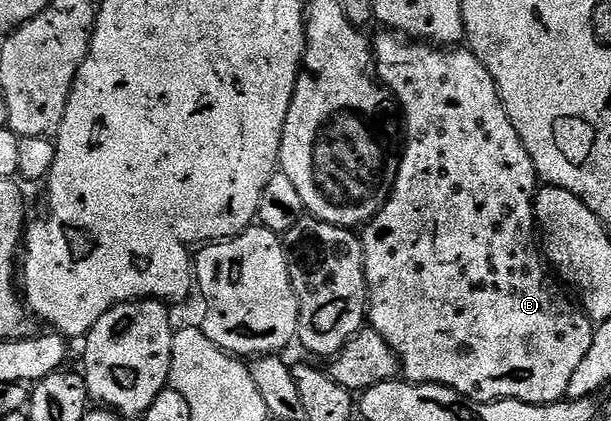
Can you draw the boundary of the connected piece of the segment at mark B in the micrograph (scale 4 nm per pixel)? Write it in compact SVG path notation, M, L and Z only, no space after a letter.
M383 30L380 33L380 36L373 40L373 71L378 83L391 93L401 109L401 116L405 121L405 143L398 157L399 173L395 175L391 199L385 202L383 209L372 220L367 221L361 232L370 327L374 328L377 334L381 334L381 338L385 338L385 342L395 351L395 355L399 358L402 375L410 383L440 384L467 397L468 400L481 404L490 404L493 400L552 404L562 400L567 396L569 382L573 382L573 374L576 373L577 366L581 366L585 354L589 354L589 346L593 346L595 330L591 317L583 311L582 307L558 283L555 285L543 273L545 260L537 247L535 222L537 191L535 167L517 130L513 130L513 122L503 108L503 100L499 96L495 79L489 74L486 66L476 58L474 52L466 47L450 48L436 46L430 42L416 42L414 39L390 30Z

